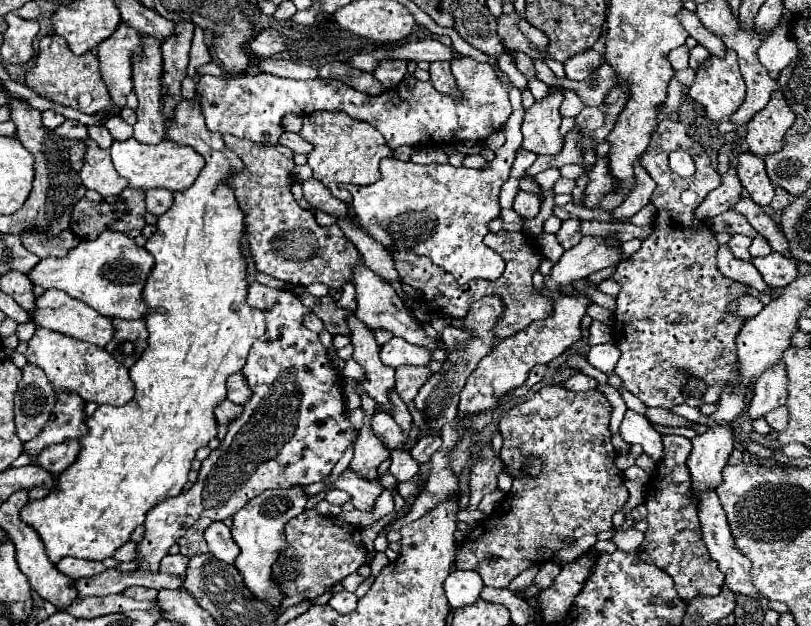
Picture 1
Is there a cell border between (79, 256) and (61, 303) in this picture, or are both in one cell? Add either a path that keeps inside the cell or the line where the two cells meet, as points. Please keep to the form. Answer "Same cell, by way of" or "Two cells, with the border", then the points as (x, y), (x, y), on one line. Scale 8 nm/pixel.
Two cells, with the border (44, 290), (57, 289), (63, 291), (70, 295), (70, 297), (83, 301), (92, 309), (98, 311), (100, 315), (112, 318)

